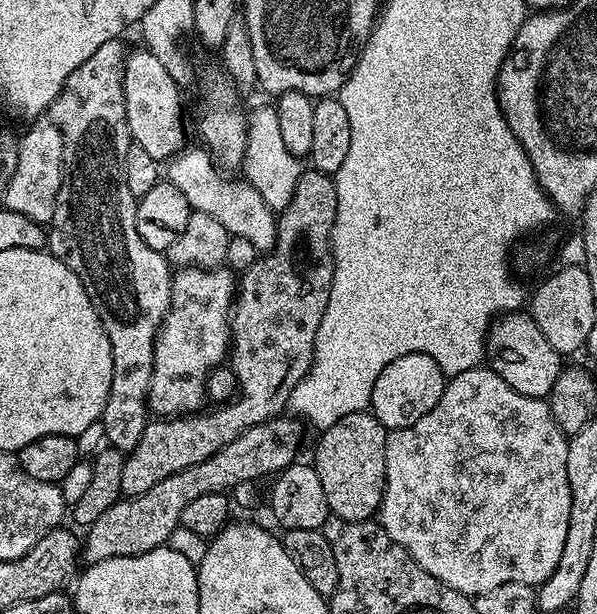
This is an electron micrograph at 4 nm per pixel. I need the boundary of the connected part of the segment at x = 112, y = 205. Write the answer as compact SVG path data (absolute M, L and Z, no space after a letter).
M118 39L103 43L103 47L99 47L99 51L91 55L91 59L87 59L87 63L75 67L57 98L48 107L48 120L63 135L63 179L55 203L55 215L47 229L47 249L64 265L71 267L75 275L79 275L79 283L83 283L91 303L96 307L111 343L111 391L107 395L100 422L105 432L105 441L120 453L128 455L135 443L139 443L145 424L151 419L147 402L155 338L165 313L169 310L173 278L166 254L160 249L147 247L147 243L139 239L139 231L135 227L137 198L131 195L131 191L127 191L127 183L123 179L121 161L131 144L123 91L127 56L127 48L125 49L123 42L124 40Z

